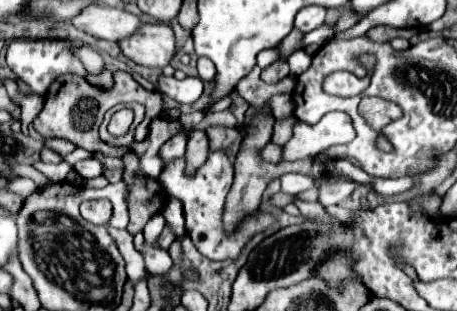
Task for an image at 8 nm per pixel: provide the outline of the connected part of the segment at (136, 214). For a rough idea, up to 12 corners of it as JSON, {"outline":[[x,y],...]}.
{"outline":[[125,152],[123,180],[129,184],[131,220],[135,236],[163,208],[167,192],[157,180],[135,174],[139,160]]}

